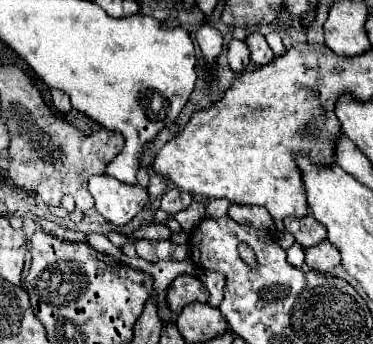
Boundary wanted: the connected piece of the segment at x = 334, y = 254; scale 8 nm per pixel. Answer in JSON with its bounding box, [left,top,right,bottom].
[306,239,340,273]

